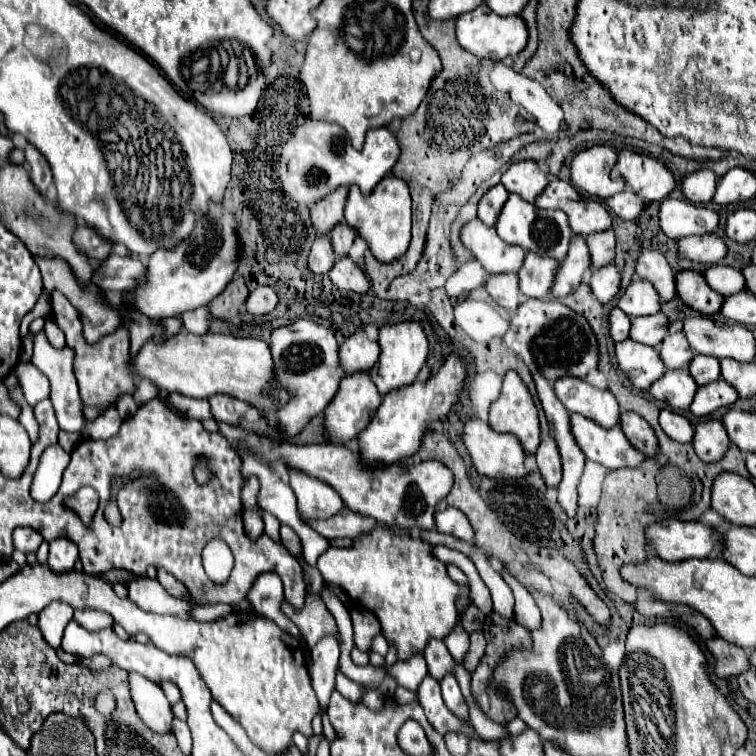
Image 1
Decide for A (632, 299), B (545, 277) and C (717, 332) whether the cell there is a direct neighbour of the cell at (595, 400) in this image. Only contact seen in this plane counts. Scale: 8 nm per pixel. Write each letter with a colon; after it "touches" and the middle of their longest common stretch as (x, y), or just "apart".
A: apart
B: apart
C: apart

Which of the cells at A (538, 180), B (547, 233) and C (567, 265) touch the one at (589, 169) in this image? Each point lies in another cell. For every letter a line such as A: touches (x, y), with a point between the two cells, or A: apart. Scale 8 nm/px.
A: apart
B: apart
C: apart

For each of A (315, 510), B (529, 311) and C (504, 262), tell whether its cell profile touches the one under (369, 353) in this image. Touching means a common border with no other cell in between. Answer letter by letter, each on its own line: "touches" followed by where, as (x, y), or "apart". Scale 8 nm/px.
A: apart
B: apart
C: apart

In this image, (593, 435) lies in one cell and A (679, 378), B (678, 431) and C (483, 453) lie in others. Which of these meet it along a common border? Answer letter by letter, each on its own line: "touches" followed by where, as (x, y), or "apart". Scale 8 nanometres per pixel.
A: apart
B: apart
C: apart

